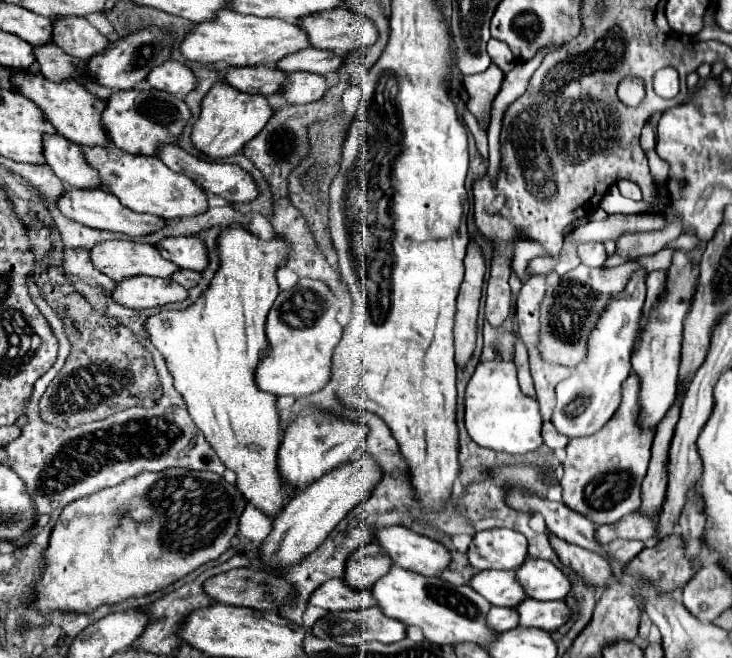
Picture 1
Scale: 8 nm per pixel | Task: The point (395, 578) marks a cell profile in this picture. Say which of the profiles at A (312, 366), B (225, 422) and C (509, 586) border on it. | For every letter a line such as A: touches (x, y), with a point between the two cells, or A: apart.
A: apart
B: apart
C: touches (479, 593)

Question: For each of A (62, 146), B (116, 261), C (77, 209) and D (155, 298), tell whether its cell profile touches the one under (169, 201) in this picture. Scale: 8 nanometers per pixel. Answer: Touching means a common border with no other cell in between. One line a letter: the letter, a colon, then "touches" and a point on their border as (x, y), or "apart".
A: touches (90, 166)
B: apart
C: touches (129, 207)
D: apart

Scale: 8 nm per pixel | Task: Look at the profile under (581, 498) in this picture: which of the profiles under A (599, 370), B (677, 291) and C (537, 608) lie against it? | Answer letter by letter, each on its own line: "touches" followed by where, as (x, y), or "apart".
A: touches (613, 413)
B: touches (637, 404)
C: apart

